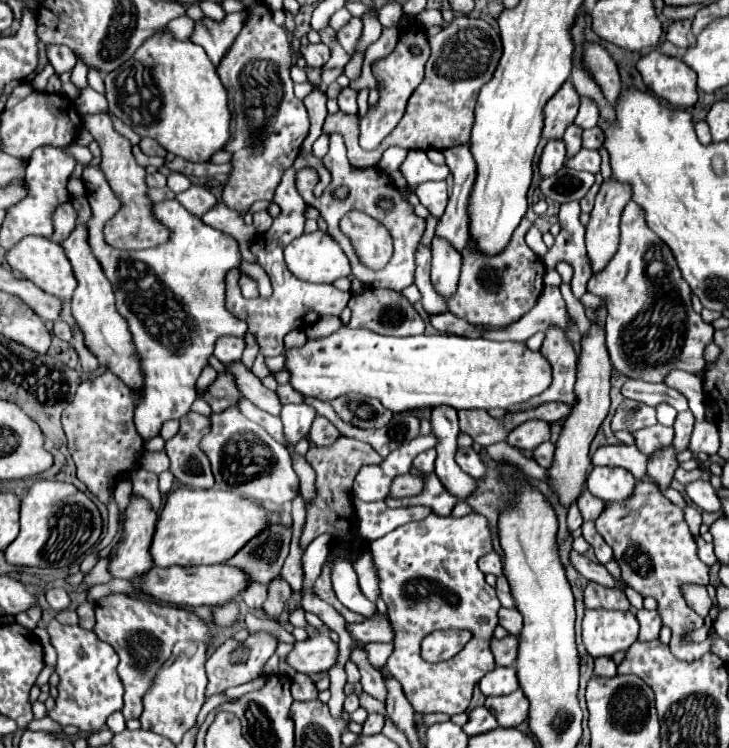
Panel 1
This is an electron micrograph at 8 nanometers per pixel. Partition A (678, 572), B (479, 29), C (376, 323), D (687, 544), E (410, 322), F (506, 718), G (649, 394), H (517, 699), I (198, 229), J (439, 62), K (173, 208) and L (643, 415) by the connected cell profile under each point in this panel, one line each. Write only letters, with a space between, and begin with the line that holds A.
A D
B J
C E
F H
G
I K
L

